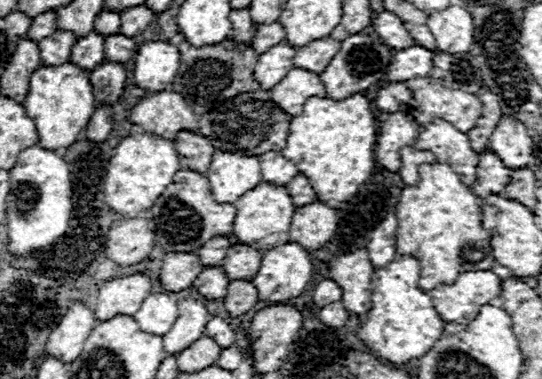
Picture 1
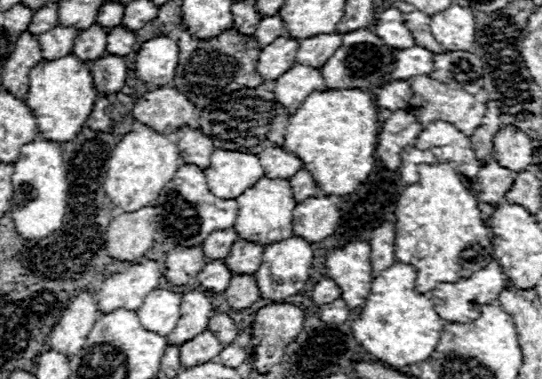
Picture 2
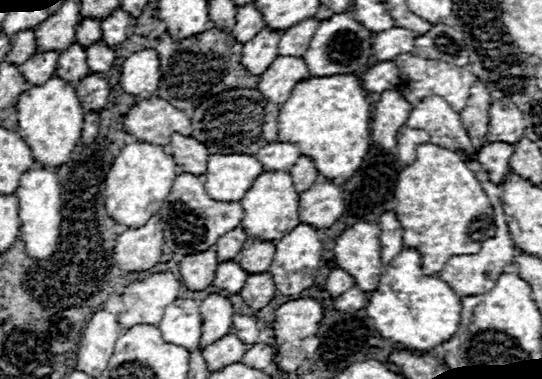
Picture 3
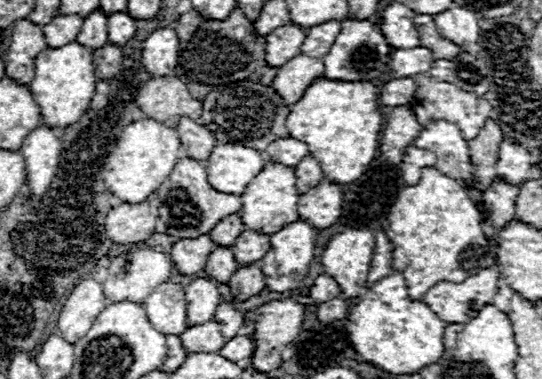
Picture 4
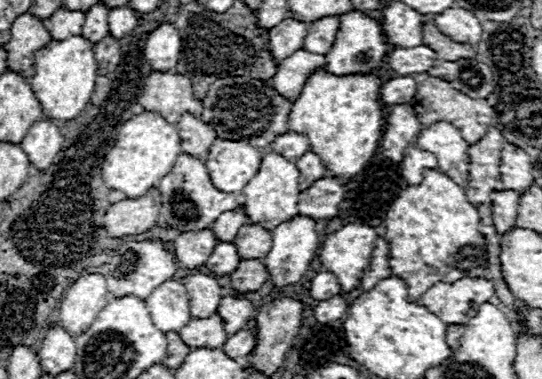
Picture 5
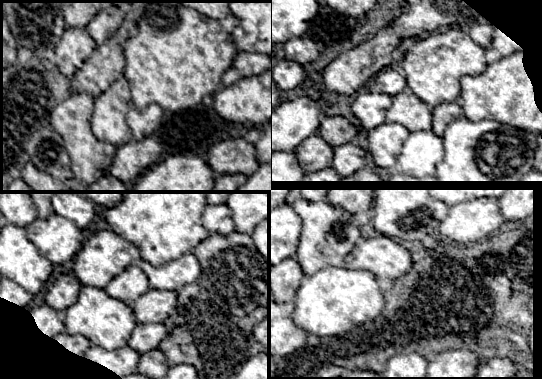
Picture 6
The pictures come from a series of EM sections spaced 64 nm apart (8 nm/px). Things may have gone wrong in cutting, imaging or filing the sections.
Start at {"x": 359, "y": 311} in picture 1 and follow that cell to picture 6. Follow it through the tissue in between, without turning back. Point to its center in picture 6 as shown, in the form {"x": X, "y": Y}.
{"x": 252, "y": 99}

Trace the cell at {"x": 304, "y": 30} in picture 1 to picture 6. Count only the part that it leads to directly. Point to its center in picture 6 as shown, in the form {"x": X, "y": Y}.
{"x": 109, "y": 321}

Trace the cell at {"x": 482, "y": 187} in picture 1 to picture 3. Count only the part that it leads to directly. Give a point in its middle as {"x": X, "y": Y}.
{"x": 494, "y": 156}

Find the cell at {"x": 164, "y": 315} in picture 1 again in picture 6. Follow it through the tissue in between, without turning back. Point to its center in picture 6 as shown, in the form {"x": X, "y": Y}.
{"x": 421, "y": 153}

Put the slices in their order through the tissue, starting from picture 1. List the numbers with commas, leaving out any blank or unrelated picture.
1, 2, 3, 4, 5, 6

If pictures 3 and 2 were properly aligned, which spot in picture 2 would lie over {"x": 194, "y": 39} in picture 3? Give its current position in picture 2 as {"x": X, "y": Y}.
{"x": 216, "y": 30}

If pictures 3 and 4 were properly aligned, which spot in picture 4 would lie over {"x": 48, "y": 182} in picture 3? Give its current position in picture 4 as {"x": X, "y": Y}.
{"x": 51, "y": 150}

